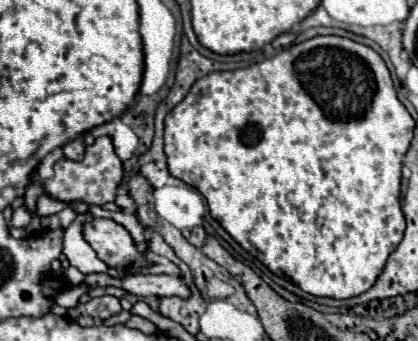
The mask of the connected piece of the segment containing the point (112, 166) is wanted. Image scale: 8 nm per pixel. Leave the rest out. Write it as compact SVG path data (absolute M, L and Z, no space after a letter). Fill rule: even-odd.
M97 137L93 145L87 147L87 153L81 161L69 161L61 159L53 165L55 175L51 179L43 181L43 189L51 199L57 199L61 203L73 203L83 201L87 205L105 205L109 201L115 201L117 189L123 181L123 163L117 159L117 153L113 149L113 141L105 137Z

